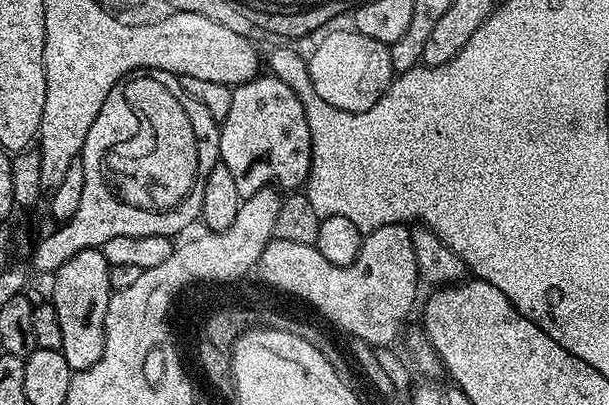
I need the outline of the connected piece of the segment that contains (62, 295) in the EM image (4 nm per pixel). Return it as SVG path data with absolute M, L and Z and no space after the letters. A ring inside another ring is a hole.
M86 248L65 261L53 274L49 302L57 310L61 346L72 373L89 370L105 350L105 314L111 301L111 270L99 248Z

